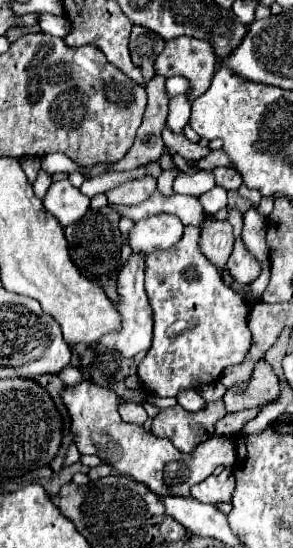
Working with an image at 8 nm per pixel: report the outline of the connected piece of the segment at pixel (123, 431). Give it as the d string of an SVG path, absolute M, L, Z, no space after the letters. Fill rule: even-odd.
M83 381L75 387L65 387L61 397L69 409L73 421L71 431L75 435L79 451L99 455L101 461L115 469L119 475L131 475L135 481L143 483L159 497L189 497L189 489L209 477L215 467L231 467L235 463L233 445L223 441L221 437L211 437L197 445L195 451L181 453L169 439L159 439L139 425L123 423L119 417L119 405L123 403L123 399L107 387Z

